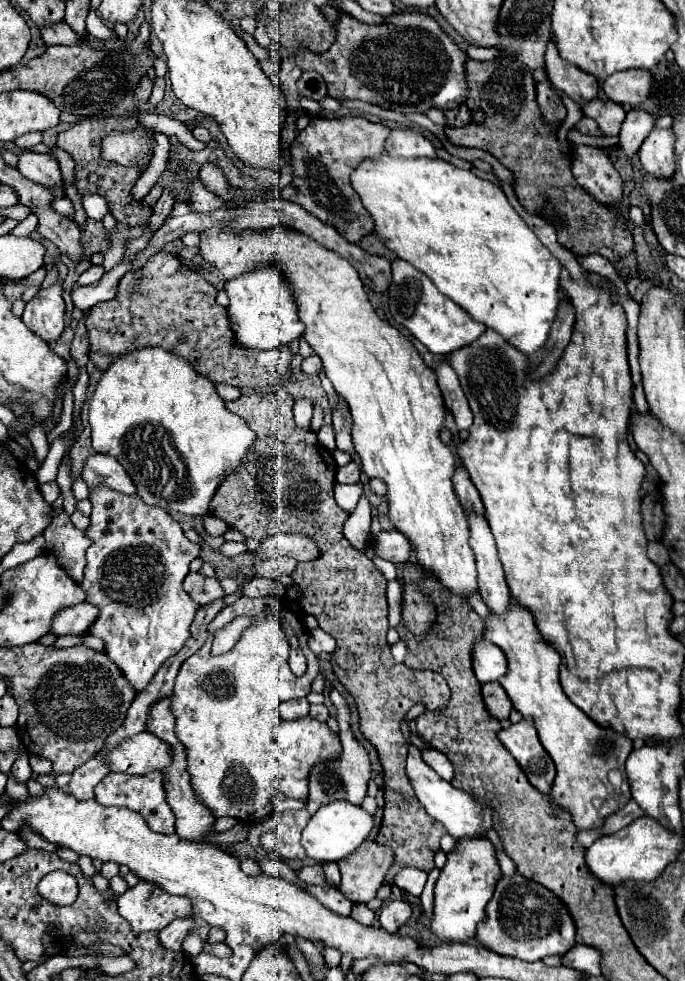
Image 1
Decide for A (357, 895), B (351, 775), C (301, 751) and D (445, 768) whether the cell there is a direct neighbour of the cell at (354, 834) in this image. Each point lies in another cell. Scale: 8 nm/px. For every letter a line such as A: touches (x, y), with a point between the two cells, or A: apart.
A: touches (351, 852)
B: touches (339, 800)
C: apart
D: apart

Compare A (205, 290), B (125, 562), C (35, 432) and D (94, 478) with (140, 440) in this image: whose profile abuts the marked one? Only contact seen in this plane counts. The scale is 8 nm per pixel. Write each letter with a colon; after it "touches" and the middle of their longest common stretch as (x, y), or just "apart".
A: touches (167, 351)
B: touches (152, 505)
C: apart
D: touches (122, 466)

